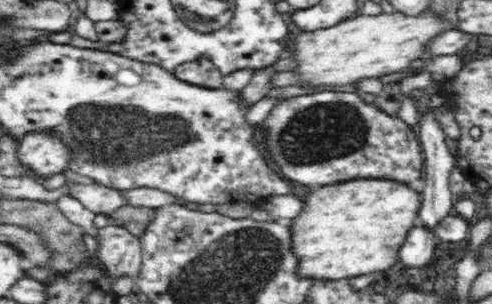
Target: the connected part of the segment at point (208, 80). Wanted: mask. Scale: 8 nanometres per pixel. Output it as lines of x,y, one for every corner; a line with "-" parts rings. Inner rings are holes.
199,57
172,69
173,75
181,81
209,89
223,88
224,75
210,59

